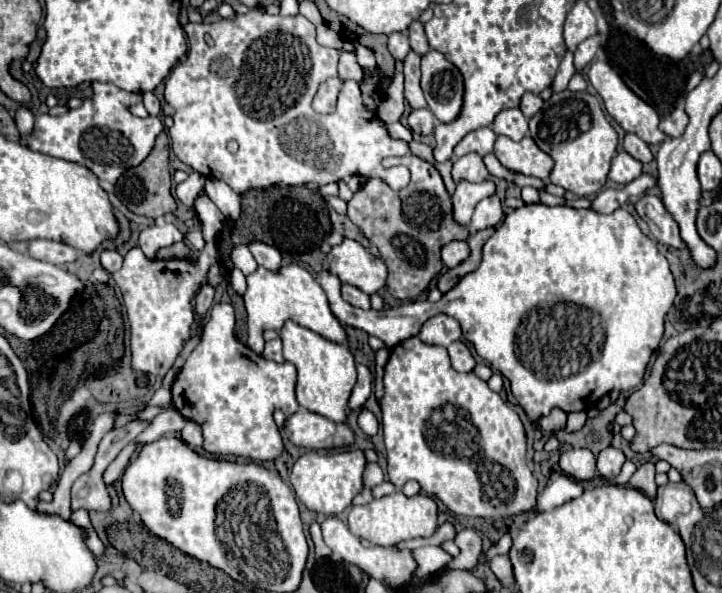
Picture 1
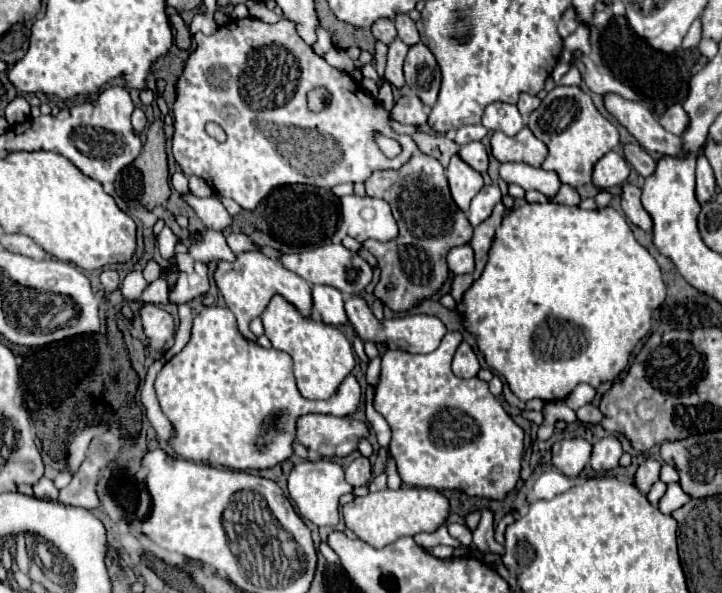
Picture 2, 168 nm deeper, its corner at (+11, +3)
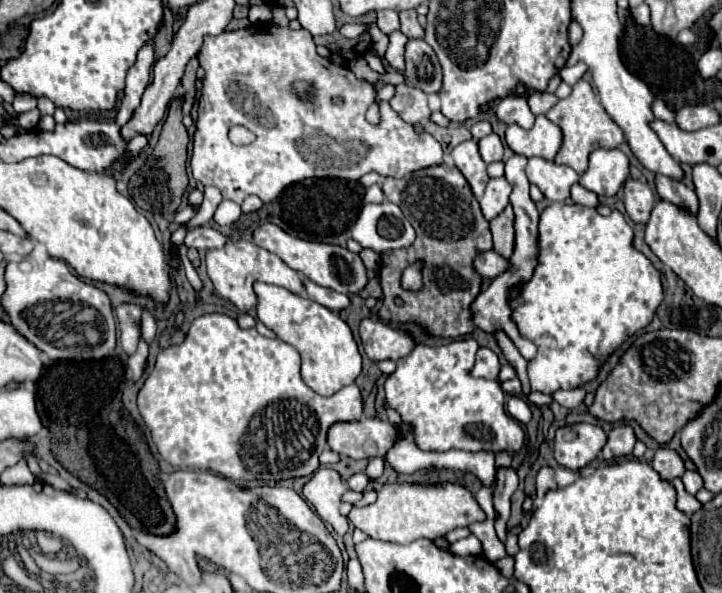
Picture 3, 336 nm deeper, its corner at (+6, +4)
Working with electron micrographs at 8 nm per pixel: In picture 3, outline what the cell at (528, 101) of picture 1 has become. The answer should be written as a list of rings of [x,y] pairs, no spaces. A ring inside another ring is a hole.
[[[536,93],[528,99],[528,103],[534,115],[542,115],[542,113],[548,113],[558,103],[558,97],[552,93]]]

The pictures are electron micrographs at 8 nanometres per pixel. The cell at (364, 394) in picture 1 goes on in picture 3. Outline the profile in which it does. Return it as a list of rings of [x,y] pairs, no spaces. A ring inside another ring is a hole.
[[[214,313],[214,315],[202,315],[202,317],[194,319],[194,323],[190,325],[190,331],[186,333],[182,343],[160,351],[154,369],[150,371],[144,387],[140,389],[138,411],[140,411],[144,423],[148,425],[150,433],[152,433],[152,441],[154,441],[158,453],[170,465],[174,465],[178,469],[192,467],[192,469],[198,469],[198,471],[214,471],[214,473],[218,473],[226,479],[234,479],[236,483],[286,481],[286,479],[294,479],[294,477],[310,477],[320,467],[318,457],[326,449],[326,435],[328,435],[330,425],[334,425],[338,421],[358,421],[362,417],[362,395],[360,395],[360,389],[358,389],[356,383],[342,387],[332,397],[322,397],[322,395],[314,393],[300,377],[300,355],[294,347],[290,347],[288,343],[284,343],[280,339],[266,339],[256,329],[240,329],[236,319]]]

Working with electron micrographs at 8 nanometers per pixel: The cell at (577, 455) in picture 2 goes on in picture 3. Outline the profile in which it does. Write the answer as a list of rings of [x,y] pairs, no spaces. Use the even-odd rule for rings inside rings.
[[[574,423],[560,427],[554,439],[554,459],[572,471],[580,471],[596,459],[606,439],[608,435],[600,425]]]

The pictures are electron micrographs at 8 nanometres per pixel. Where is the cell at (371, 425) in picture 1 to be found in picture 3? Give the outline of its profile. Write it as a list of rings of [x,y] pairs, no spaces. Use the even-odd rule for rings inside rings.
[[[374,457],[374,459],[370,459],[370,463],[368,463],[368,467],[366,467],[366,477],[370,479],[370,483],[372,481],[376,481],[376,479],[380,479],[382,477],[382,473],[384,473],[384,461],[380,459],[380,457]]]

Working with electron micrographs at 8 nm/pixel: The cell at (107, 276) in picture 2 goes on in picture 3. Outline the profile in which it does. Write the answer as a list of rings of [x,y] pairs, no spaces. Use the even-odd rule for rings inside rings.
[[[134,303],[120,305],[116,309],[118,325],[120,325],[120,345],[128,357],[132,357],[138,349],[140,341],[140,321],[142,321],[142,311]]]

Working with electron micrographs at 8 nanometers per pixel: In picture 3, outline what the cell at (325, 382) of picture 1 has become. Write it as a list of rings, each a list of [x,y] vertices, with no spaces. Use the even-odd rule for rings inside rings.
[[[256,281],[254,293],[258,297],[256,303],[258,321],[262,321],[268,329],[272,329],[278,335],[278,339],[292,345],[300,353],[302,379],[310,389],[328,397],[334,395],[338,389],[354,383],[354,379],[362,371],[362,357],[350,327],[340,319],[340,315],[284,287]]]

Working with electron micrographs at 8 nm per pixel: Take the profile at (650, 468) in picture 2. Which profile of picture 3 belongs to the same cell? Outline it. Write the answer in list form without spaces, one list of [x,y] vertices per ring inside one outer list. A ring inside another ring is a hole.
[[[660,447],[654,455],[654,461],[652,461],[652,467],[662,475],[662,479],[666,481],[672,481],[674,477],[682,477],[686,467],[684,467],[684,461],[682,457],[674,451],[674,449],[666,449],[666,447]]]

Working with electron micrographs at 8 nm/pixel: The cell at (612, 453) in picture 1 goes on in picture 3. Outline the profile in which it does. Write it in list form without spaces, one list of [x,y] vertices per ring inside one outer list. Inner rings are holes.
[[[630,425],[614,427],[608,433],[608,441],[602,449],[602,457],[606,461],[610,461],[610,459],[616,459],[622,455],[630,455],[634,449],[634,443],[636,443],[636,435],[634,435],[634,429]]]

